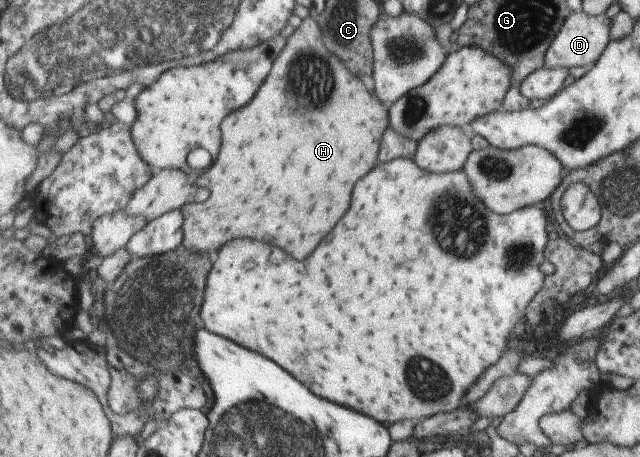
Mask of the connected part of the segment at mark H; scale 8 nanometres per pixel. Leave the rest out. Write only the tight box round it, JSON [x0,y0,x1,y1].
[182,16,391,260]

